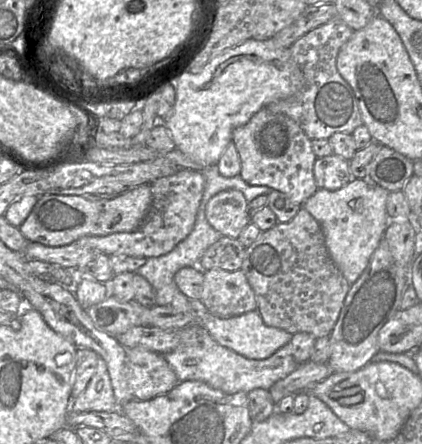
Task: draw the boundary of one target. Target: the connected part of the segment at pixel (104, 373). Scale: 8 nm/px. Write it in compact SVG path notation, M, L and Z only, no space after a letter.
M99 357L96 372L86 389L71 403L75 412L113 412L117 408L114 391L106 362Z

